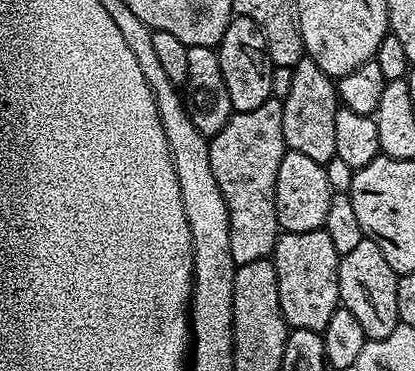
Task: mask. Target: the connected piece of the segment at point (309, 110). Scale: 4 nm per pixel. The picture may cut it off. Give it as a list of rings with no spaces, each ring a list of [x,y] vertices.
[[[303,59],[293,68],[292,91],[281,98],[284,119],[284,139],[287,150],[308,155],[316,163],[325,166],[336,151],[336,115],[340,108],[335,82],[316,63]]]

